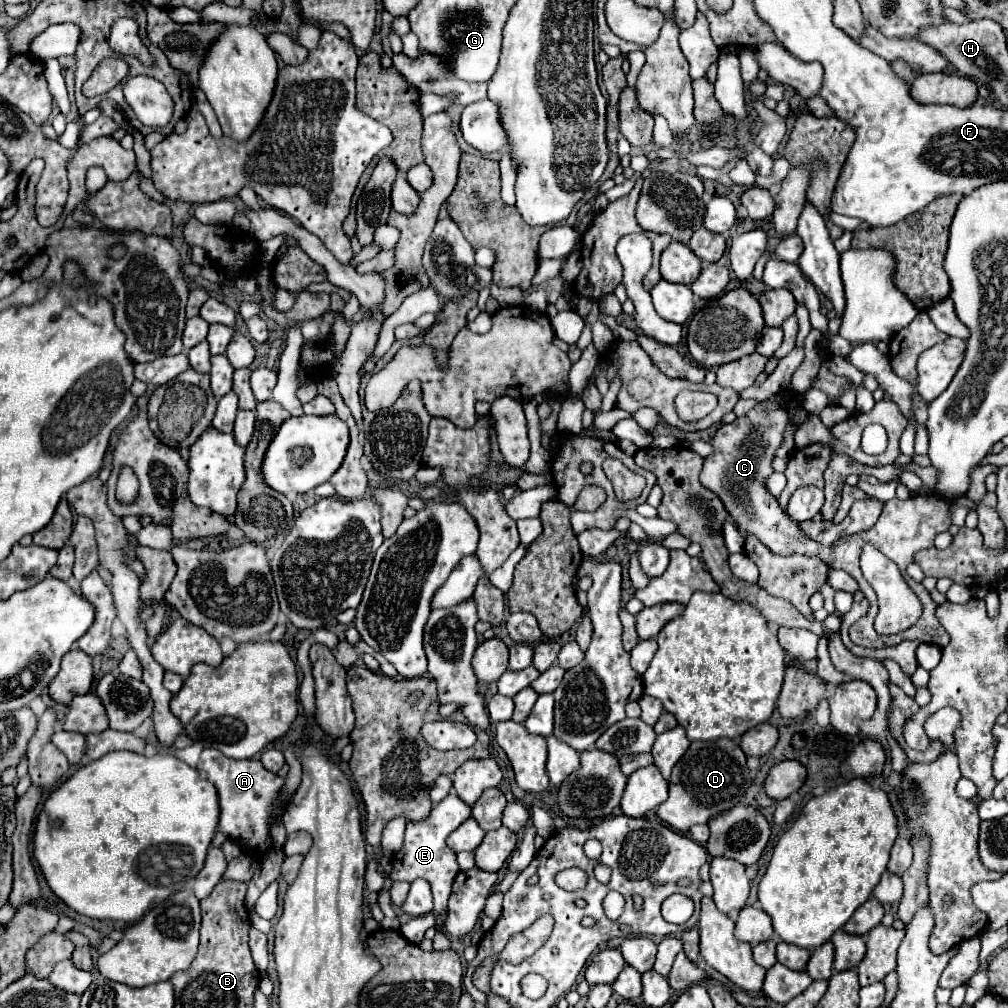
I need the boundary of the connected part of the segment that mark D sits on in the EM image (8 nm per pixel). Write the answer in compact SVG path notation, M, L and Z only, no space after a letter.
M734 739L718 741L694 741L682 759L674 765L668 779L670 795L666 803L658 807L658 817L672 825L680 833L688 833L696 823L708 823L708 819L738 805L740 797L752 785L746 755Z

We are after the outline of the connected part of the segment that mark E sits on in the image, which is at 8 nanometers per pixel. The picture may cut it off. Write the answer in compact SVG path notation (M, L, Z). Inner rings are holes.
M452 791L444 801L440 801L438 805L432 807L432 813L430 813L430 817L426 821L408 823L408 827L406 827L404 845L402 845L400 853L394 855L394 859L392 859L394 869L390 873L390 879L392 881L406 881L408 883L412 883L415 879L426 879L432 885L432 893L434 893L433 910L428 915L412 918L400 927L400 932L410 943L420 945L426 930L434 927L436 915L446 909L454 877L460 871L458 863L456 863L456 853L446 845L446 837L454 829L458 829L470 817L470 813L472 813L470 805L462 803L462 799L458 799L456 791Z

